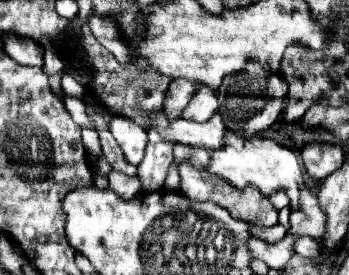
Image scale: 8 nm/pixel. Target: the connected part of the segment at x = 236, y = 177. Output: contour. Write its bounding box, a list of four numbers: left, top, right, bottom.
[205,128,303,208]

